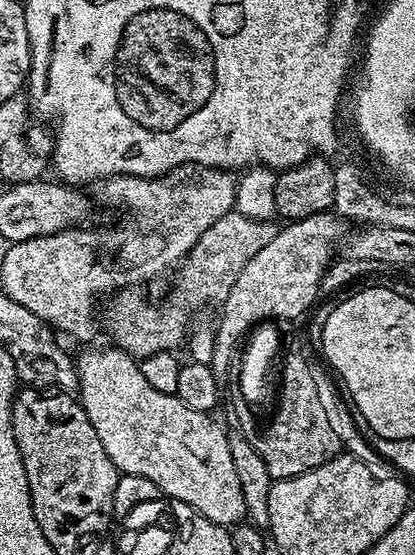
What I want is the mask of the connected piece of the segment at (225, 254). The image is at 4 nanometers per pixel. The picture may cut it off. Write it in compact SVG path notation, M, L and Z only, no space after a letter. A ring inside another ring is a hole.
M235 211L223 214L219 219L215 219L215 223L211 223L211 227L207 227L207 231L203 231L203 235L199 235L199 239L195 243L195 247L191 247L191 251L186 255L185 260L181 262L176 270L177 278L173 281L173 290L169 293L169 298L161 305L161 313L153 305L145 302L145 297L136 288L118 289L104 302L105 305L105 321L113 328L113 333L117 336L115 341L116 348L122 349L124 353L130 353L134 359L140 359L147 355L155 355L158 351L177 351L186 344L187 334L191 329L193 313L200 311L204 305L220 303L224 301L225 296L231 291L231 287L235 287L235 279L239 279L239 271L243 271L243 267L247 267L247 263L251 259L255 259L255 255L259 255L259 251L263 251L263 247L267 247L267 243L271 243L271 239L275 239L278 226L273 221L260 221L259 219L251 219L247 215L239 215Z

